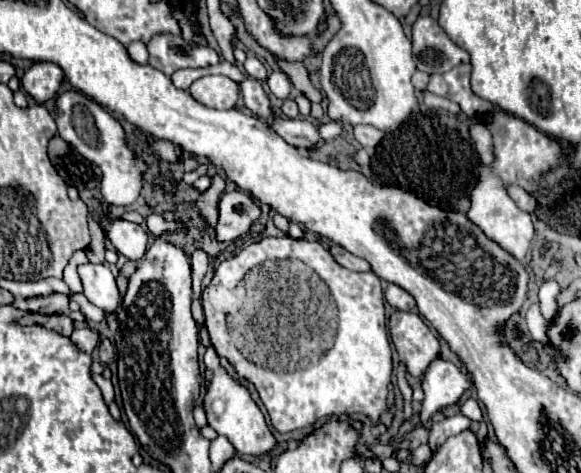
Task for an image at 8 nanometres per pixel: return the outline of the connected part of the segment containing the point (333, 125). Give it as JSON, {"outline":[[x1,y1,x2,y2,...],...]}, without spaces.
{"outline":[[330,121,319,126,321,141,316,149,321,148,326,142,339,136,343,130,343,126,335,121]]}

